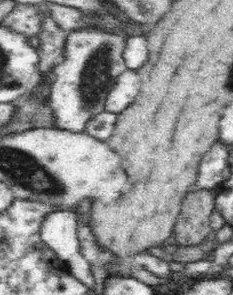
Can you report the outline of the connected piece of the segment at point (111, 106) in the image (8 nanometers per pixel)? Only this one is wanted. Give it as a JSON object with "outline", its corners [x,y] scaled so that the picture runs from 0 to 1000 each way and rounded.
{"outline":[[[558,234],[528,241],[464,312],[451,373],[511,386],[584,336],[592,308],[601,308],[601,261],[592,261],[592,247],[558,241]]]}

